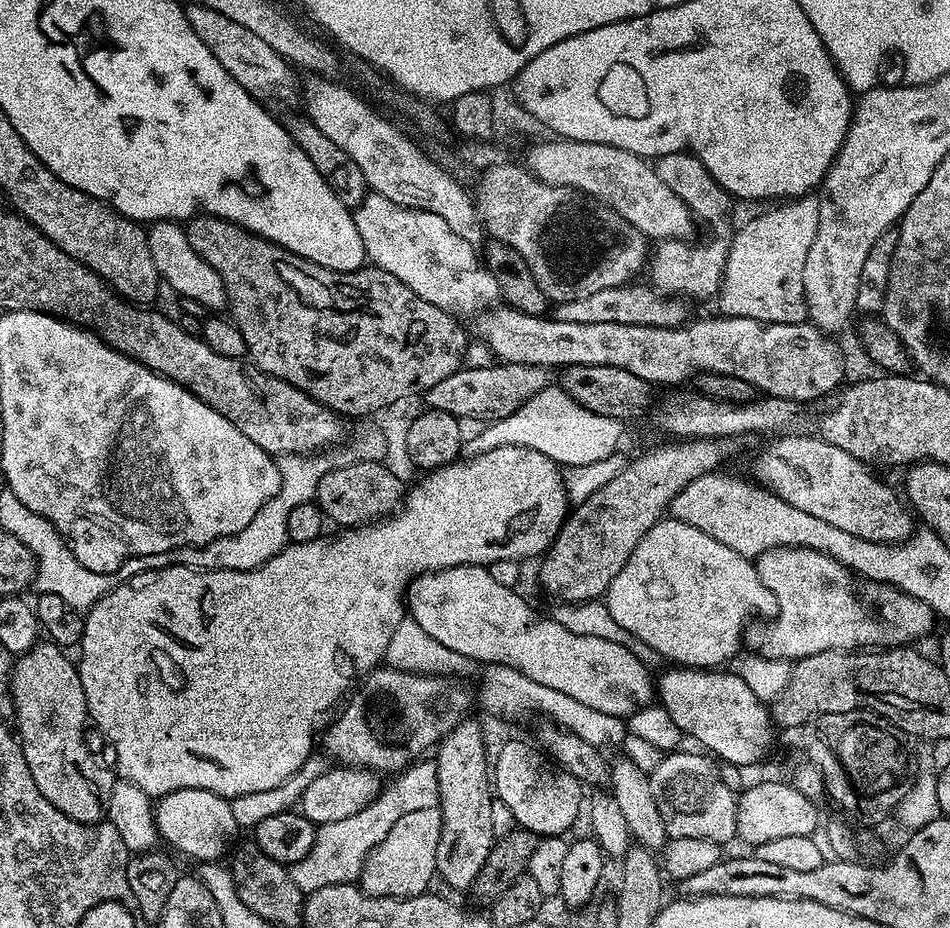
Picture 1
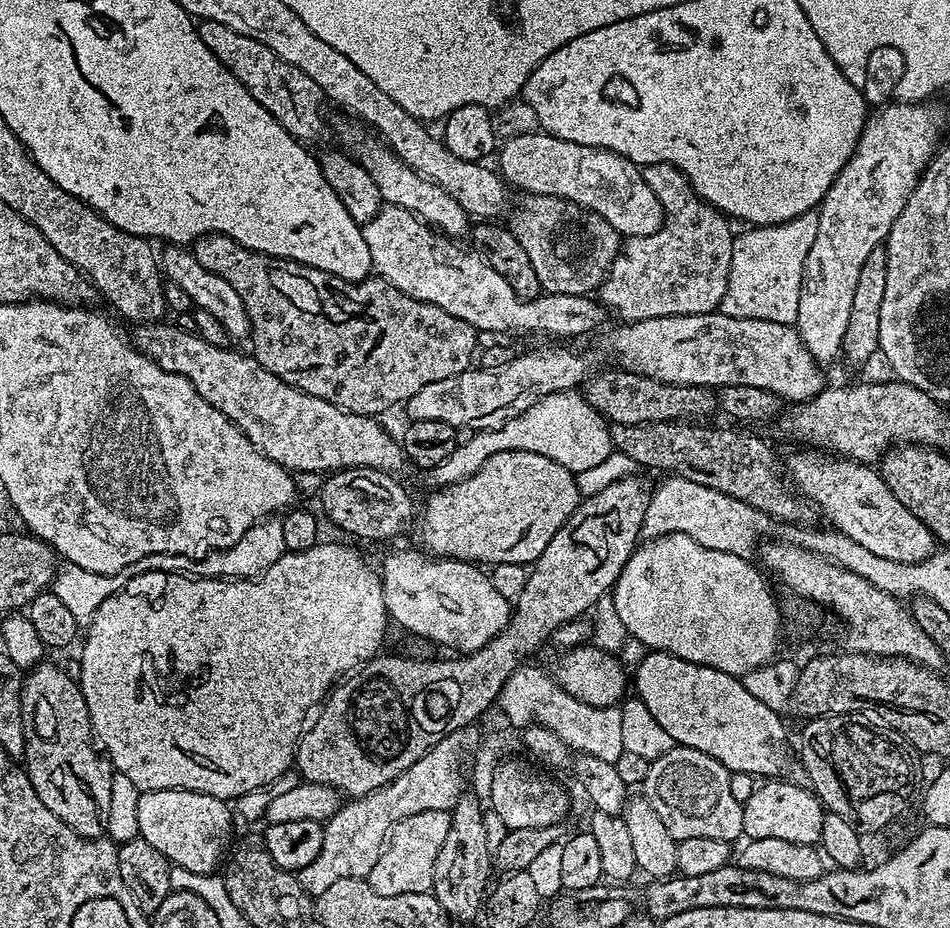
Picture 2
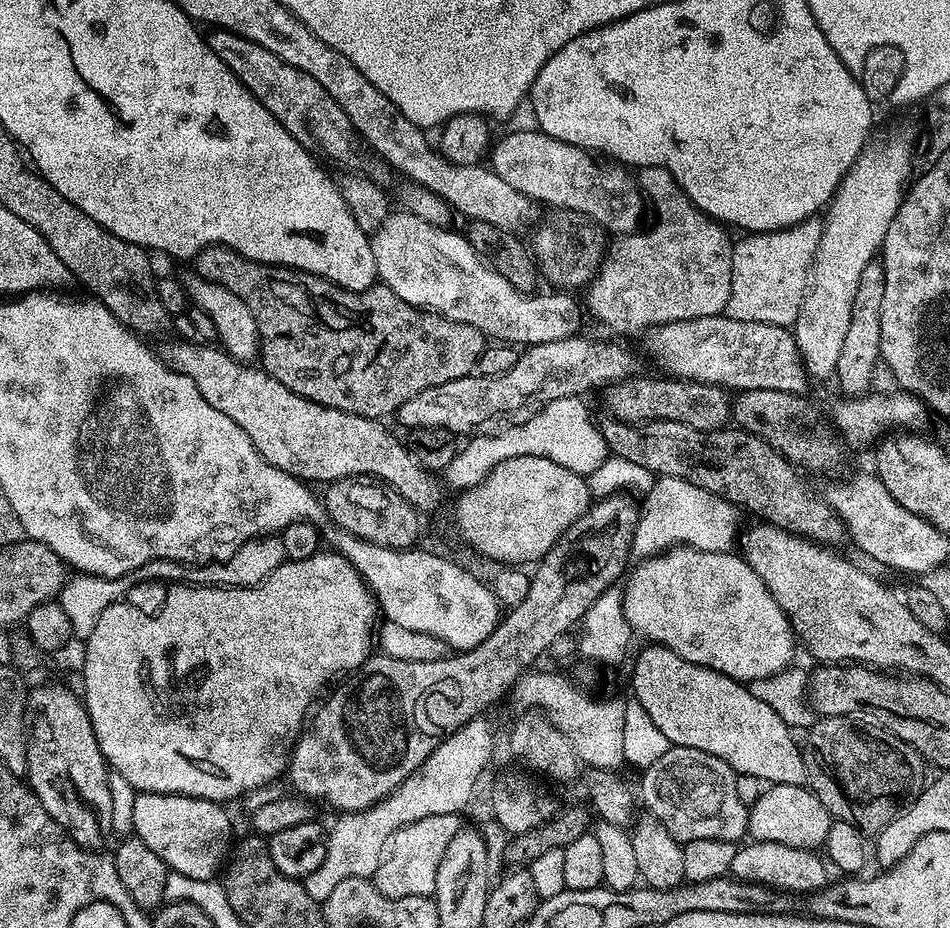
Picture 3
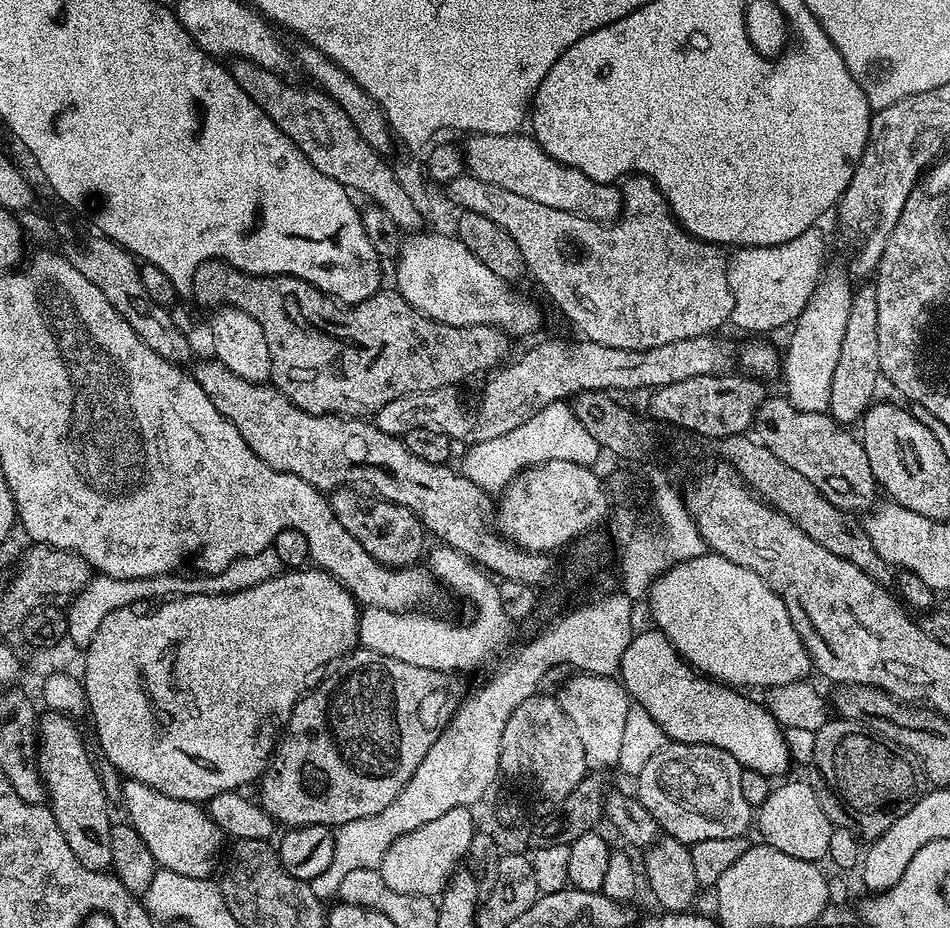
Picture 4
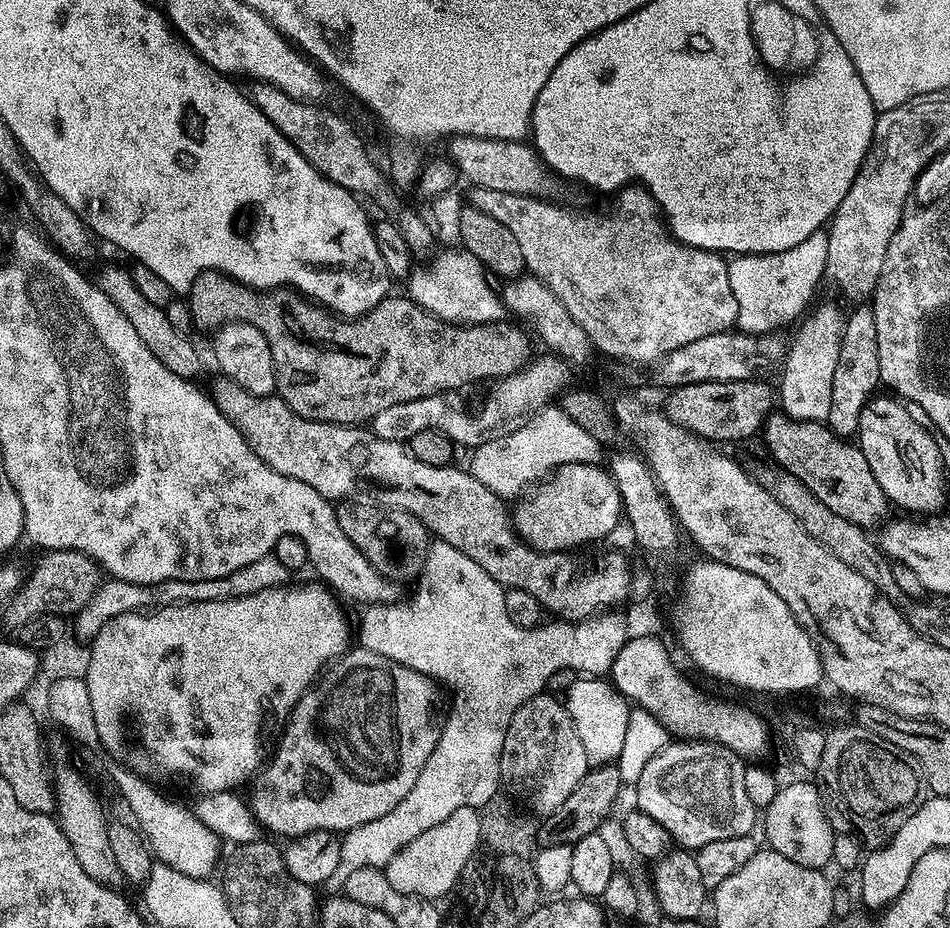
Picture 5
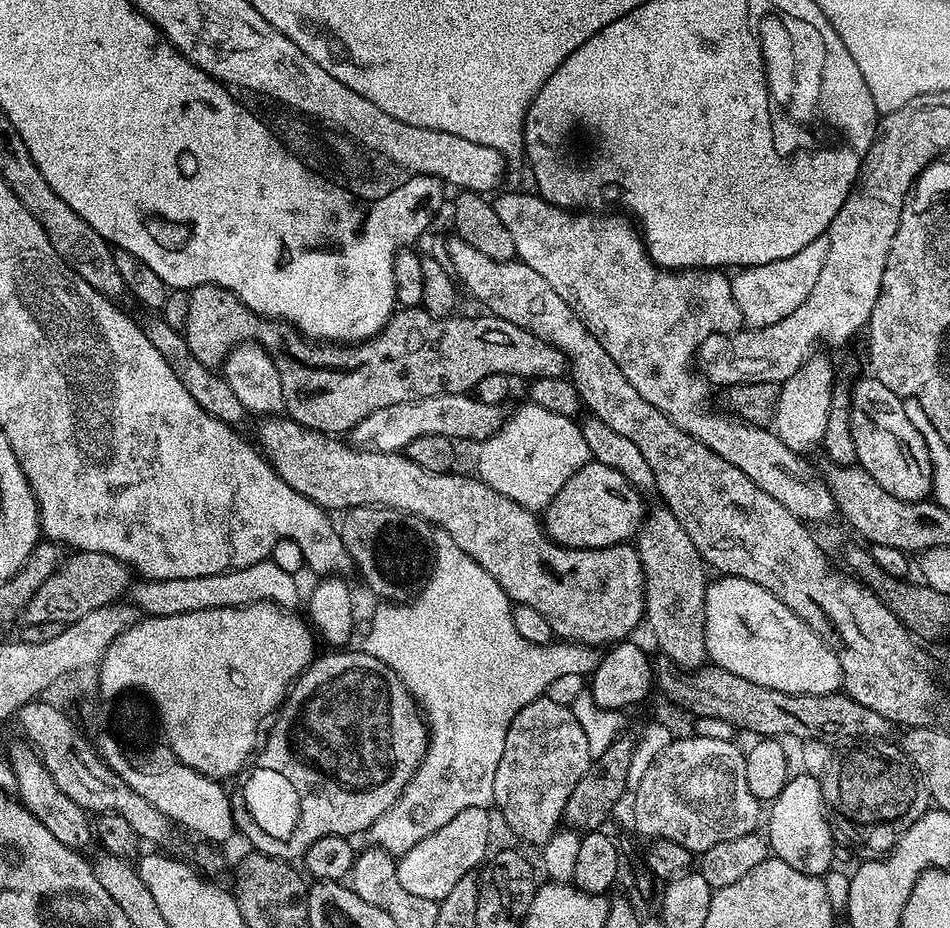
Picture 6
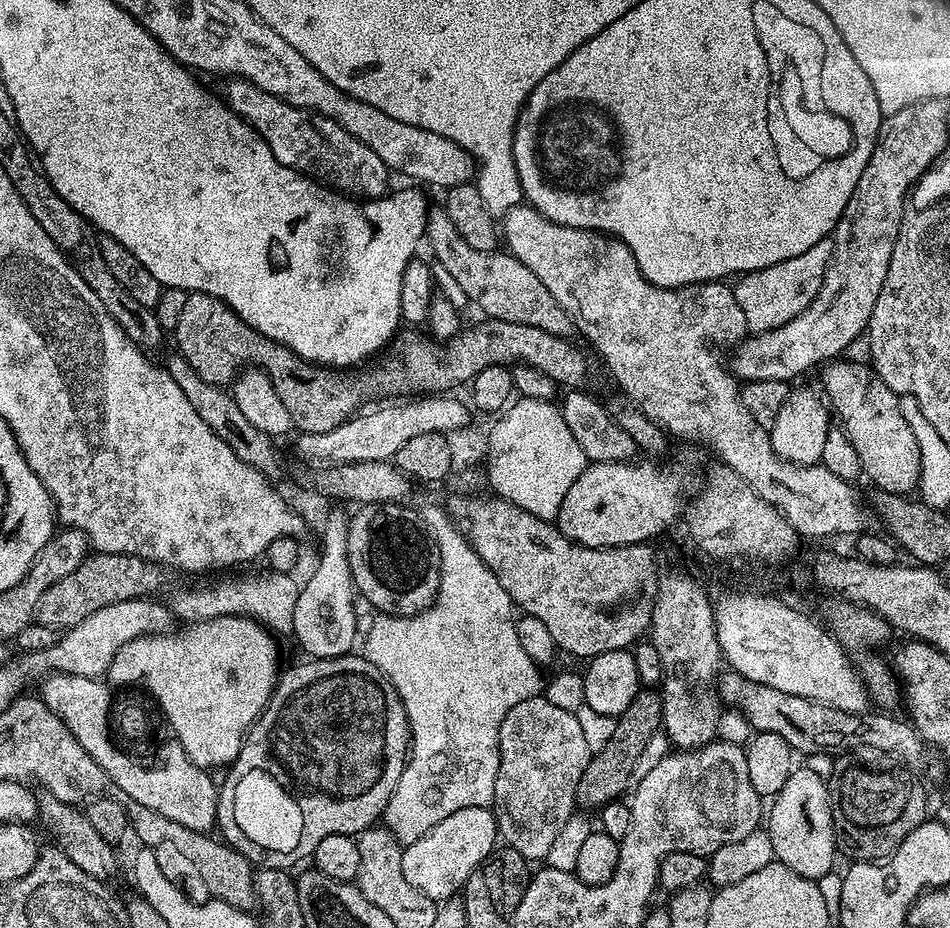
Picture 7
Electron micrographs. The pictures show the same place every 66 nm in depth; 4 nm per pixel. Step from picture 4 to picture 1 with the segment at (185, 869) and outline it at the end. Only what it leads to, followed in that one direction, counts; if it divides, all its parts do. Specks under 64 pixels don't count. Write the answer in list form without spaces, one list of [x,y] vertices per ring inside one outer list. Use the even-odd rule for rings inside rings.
[[[183,788],[161,797],[154,808],[154,819],[159,837],[178,851],[196,860],[220,857],[231,842],[238,824],[231,801],[213,791]]]

